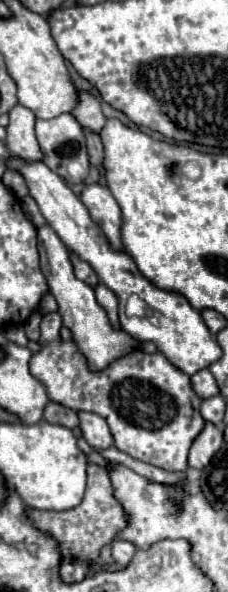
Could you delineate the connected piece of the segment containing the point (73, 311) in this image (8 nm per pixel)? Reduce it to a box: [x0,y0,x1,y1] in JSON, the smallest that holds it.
[37,225,137,371]

